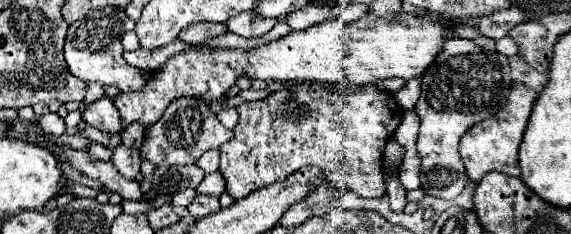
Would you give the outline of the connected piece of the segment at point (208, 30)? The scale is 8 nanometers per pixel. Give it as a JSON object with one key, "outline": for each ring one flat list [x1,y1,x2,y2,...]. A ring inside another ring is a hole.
{"outline":[[199,21,197,25,189,25,189,29,183,29,181,31,181,41,185,43,201,43,205,39,211,39,211,37,217,37,217,35,223,35,227,29,225,25,221,23,209,23,209,21]]}

